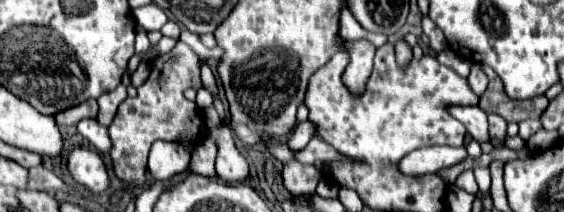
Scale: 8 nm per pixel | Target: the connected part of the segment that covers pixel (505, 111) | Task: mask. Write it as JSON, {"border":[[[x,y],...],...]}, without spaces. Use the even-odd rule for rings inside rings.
{"border":[[[488,67],[484,69],[490,83],[488,83],[488,89],[484,91],[484,95],[480,97],[480,109],[486,111],[486,113],[498,113],[500,117],[504,117],[506,121],[524,121],[528,117],[534,117],[538,119],[542,115],[542,111],[546,109],[548,105],[548,99],[544,95],[540,97],[534,97],[534,99],[528,99],[528,101],[512,101],[504,87],[502,87],[502,81],[498,79],[498,75],[494,75],[494,71]]]}

